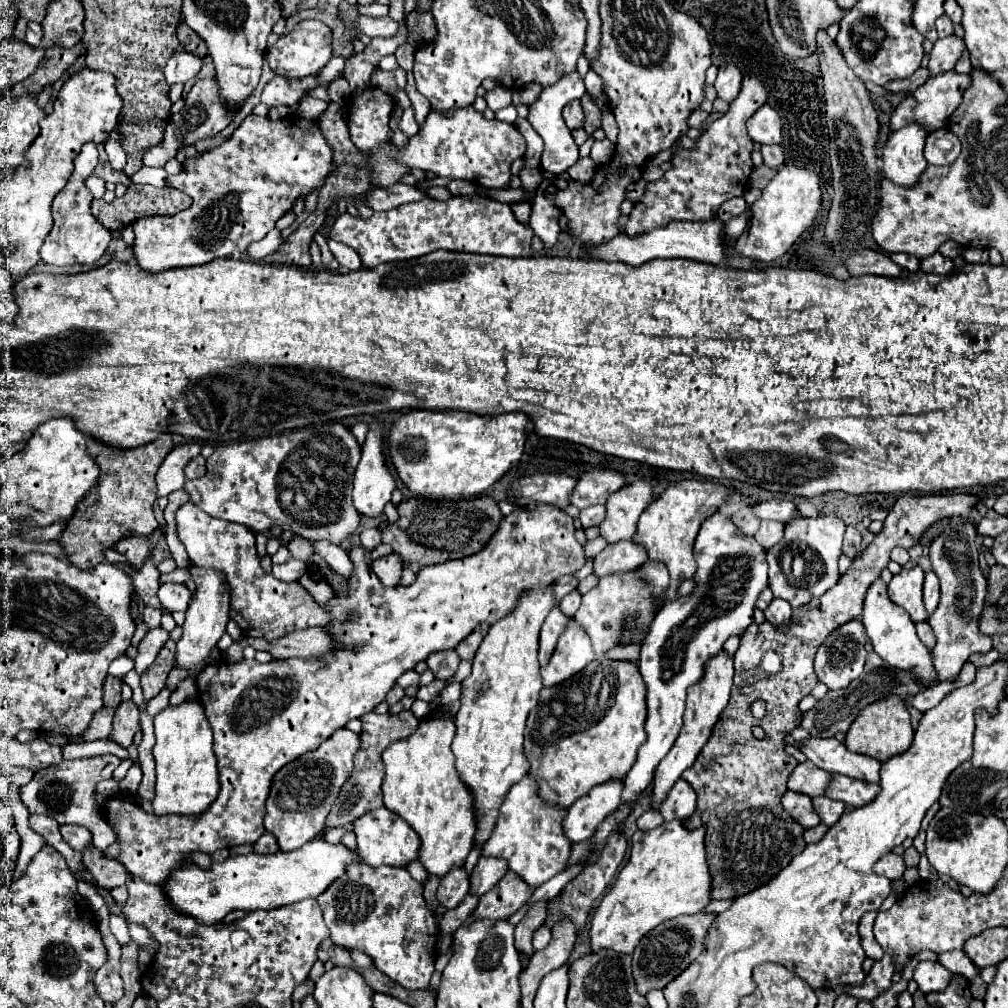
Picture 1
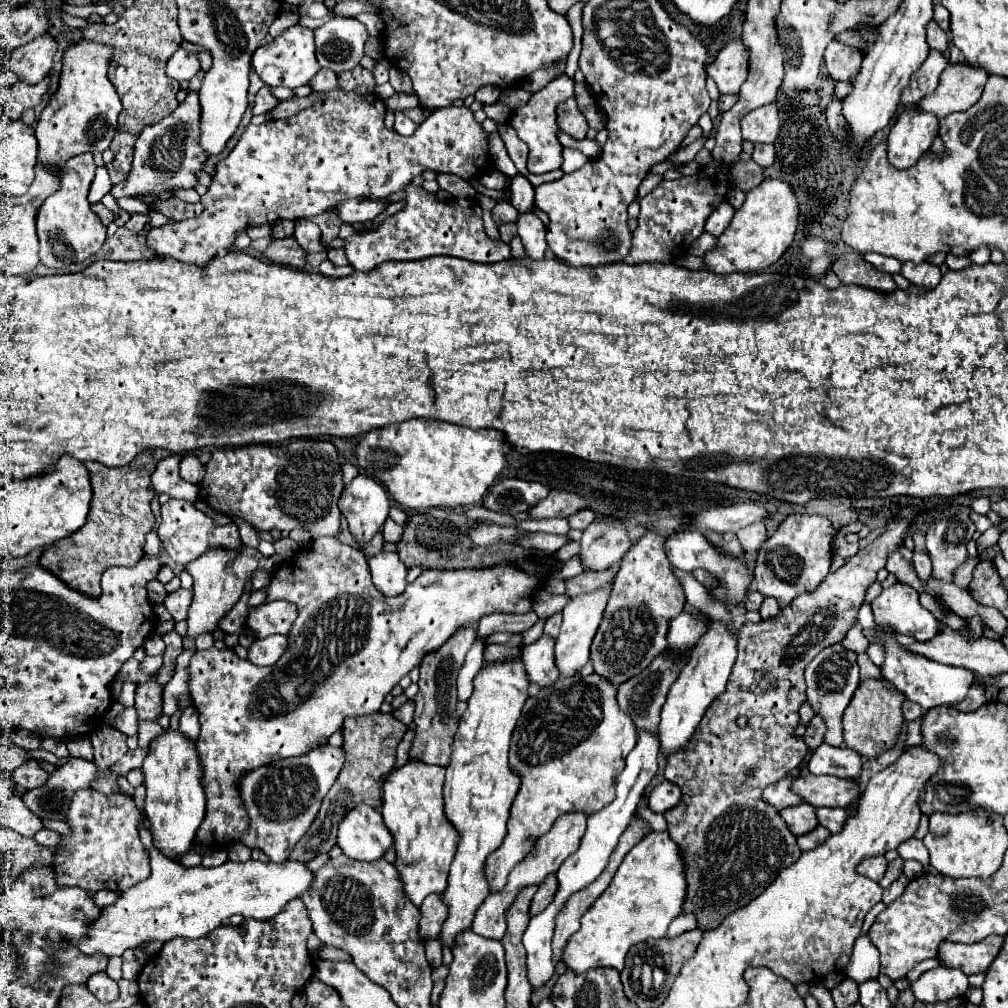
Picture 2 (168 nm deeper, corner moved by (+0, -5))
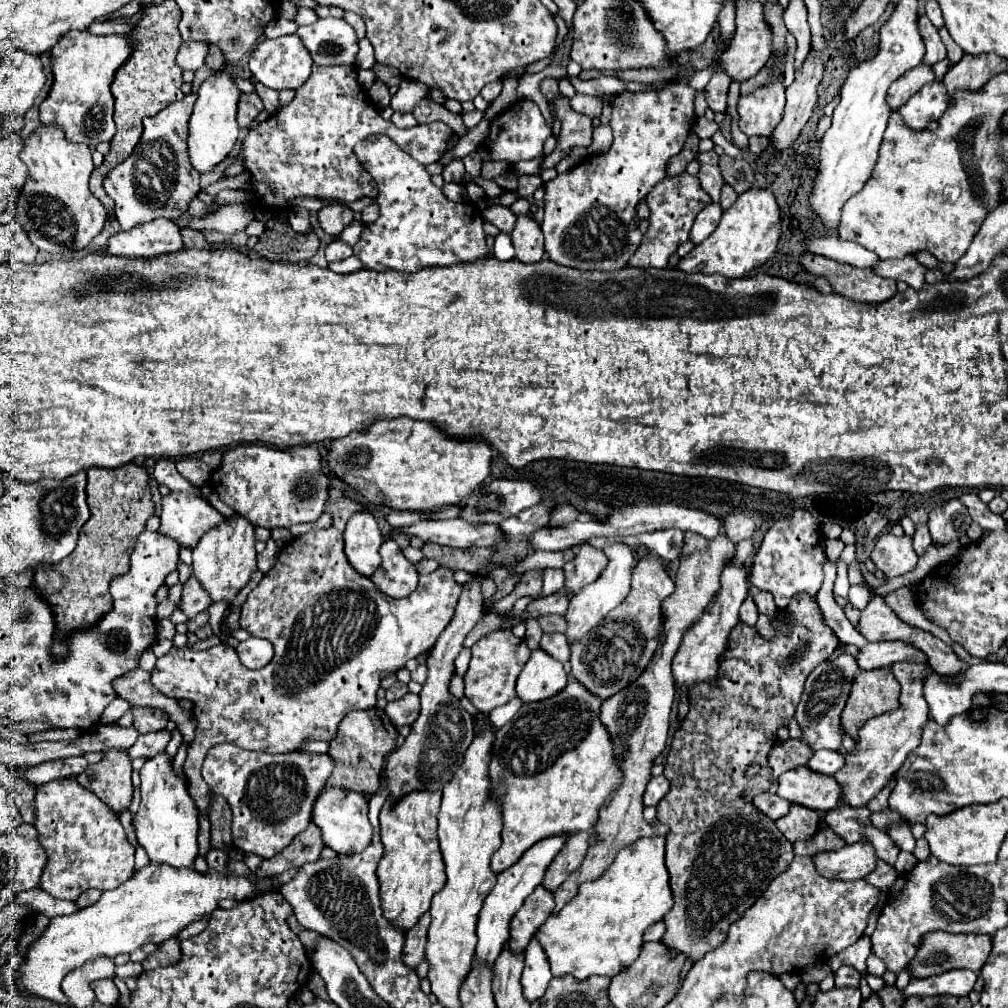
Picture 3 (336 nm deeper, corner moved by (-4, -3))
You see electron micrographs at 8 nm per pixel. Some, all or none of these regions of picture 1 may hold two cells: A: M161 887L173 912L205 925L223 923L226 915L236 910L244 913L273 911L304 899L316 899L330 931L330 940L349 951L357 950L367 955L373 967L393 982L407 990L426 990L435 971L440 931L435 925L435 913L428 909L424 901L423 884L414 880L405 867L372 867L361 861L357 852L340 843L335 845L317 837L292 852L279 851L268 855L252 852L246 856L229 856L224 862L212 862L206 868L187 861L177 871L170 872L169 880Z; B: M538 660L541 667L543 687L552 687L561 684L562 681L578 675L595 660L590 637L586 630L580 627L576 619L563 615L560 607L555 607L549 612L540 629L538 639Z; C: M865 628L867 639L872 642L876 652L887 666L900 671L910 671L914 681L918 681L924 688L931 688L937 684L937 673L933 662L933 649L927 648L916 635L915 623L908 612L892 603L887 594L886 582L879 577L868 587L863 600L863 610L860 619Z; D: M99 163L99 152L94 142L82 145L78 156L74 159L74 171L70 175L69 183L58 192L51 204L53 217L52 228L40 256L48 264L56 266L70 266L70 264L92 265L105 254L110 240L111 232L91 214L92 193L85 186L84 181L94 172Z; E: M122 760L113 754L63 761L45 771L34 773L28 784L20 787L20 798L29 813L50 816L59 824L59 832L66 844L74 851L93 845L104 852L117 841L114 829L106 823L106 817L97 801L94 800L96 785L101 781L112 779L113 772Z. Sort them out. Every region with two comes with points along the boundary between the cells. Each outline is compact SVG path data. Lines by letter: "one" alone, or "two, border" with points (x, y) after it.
A: two, border (360, 861), (351, 862), (344, 869), (344, 873), (315, 898)
B: two, border (569, 618), (557, 638), (549, 659), (541, 667)
C: one
D: one
E: two, border (59, 825), (66, 823), (83, 825), (91, 835), (91, 844)

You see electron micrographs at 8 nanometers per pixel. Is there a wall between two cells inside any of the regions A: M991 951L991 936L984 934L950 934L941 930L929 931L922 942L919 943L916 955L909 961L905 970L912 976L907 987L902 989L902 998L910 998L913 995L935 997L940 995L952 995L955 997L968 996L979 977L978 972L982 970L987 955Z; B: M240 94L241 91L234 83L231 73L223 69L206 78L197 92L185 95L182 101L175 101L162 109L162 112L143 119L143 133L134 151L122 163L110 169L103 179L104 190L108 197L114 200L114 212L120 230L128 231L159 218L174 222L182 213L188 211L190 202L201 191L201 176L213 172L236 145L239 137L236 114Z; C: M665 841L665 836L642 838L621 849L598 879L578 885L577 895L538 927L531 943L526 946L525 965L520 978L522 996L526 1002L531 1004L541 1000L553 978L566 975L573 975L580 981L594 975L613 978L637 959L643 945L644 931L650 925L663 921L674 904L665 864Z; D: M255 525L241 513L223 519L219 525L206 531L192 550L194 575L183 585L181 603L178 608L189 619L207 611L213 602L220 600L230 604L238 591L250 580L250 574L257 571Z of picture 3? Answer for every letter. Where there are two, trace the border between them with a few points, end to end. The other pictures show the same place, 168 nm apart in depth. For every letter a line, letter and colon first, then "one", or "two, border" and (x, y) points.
A: two, border (977, 973), (970, 968), (951, 968), (929, 977), (912, 978)
B: two, border (197, 92), (188, 120), (186, 157), (189, 160), (189, 164), (200, 176)
C: two, border (534, 938), (544, 952), (553, 977)
D: two, border (192, 576), (200, 583), (213, 601)

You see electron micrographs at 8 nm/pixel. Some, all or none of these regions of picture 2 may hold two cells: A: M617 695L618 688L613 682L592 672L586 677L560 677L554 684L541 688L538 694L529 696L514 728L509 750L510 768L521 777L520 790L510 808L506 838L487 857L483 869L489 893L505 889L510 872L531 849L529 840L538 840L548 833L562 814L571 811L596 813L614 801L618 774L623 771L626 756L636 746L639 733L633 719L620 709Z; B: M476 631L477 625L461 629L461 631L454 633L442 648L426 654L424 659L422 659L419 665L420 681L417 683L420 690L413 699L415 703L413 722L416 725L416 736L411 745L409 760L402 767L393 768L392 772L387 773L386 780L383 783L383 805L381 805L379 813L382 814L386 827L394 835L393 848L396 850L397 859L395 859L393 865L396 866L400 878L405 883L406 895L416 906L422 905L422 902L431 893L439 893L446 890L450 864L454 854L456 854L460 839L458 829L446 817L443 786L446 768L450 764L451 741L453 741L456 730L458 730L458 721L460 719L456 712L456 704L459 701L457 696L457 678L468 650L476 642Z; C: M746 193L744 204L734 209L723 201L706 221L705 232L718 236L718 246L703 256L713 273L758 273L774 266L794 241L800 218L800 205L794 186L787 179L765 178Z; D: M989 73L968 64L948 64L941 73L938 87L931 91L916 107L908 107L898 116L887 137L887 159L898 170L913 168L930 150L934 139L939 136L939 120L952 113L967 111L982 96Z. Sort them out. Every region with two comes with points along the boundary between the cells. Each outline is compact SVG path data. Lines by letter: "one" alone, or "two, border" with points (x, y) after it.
A: one
B: two, border (409, 758), (416, 757), (431, 764), (440, 764), (446, 767)
C: two, border (737, 209), (728, 227), (718, 236)
D: two, border (916, 106), (920, 110), (932, 112), (939, 119)

